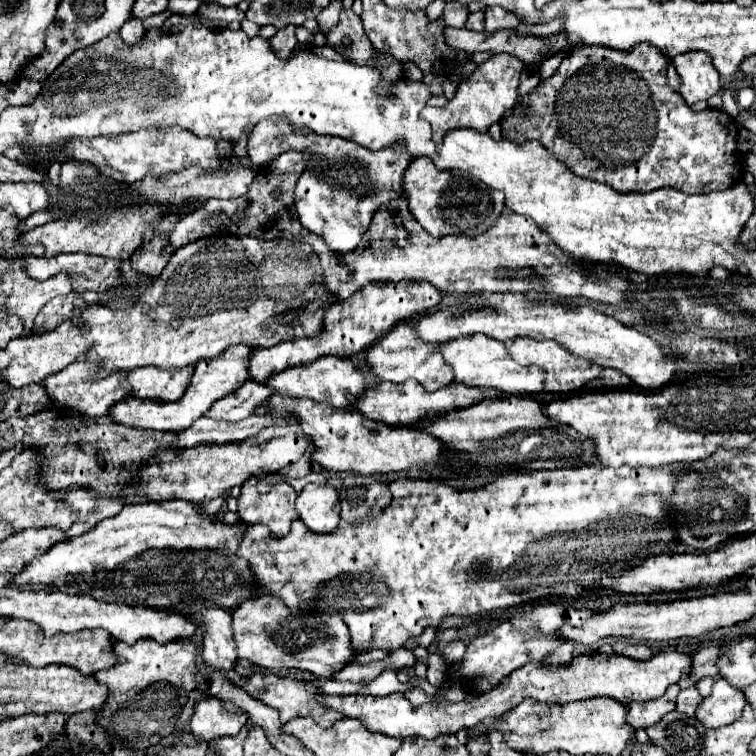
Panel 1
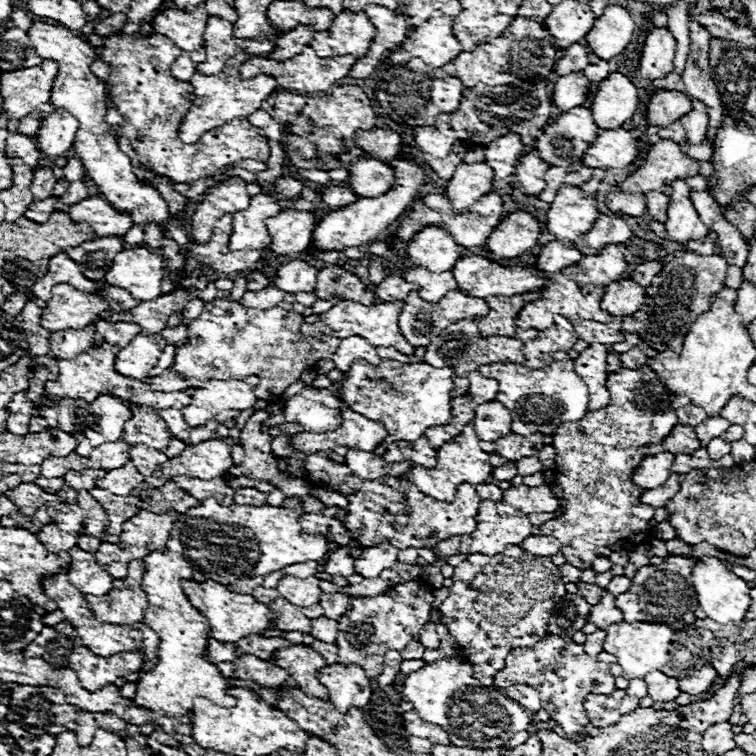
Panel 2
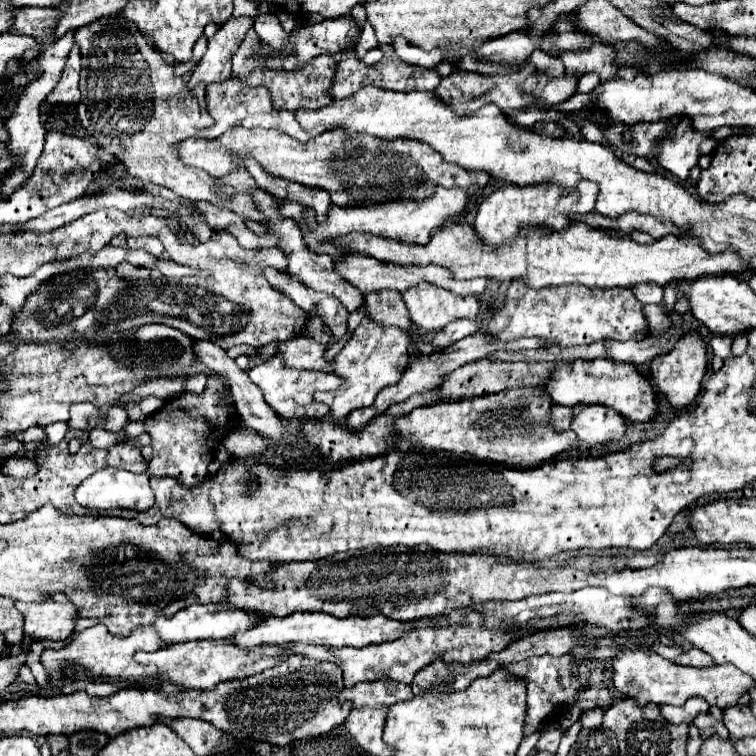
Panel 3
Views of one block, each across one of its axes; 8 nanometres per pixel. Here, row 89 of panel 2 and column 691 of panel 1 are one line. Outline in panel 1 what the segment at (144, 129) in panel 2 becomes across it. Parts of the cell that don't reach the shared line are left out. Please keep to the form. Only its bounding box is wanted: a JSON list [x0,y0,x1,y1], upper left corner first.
[500,46,744,194]

